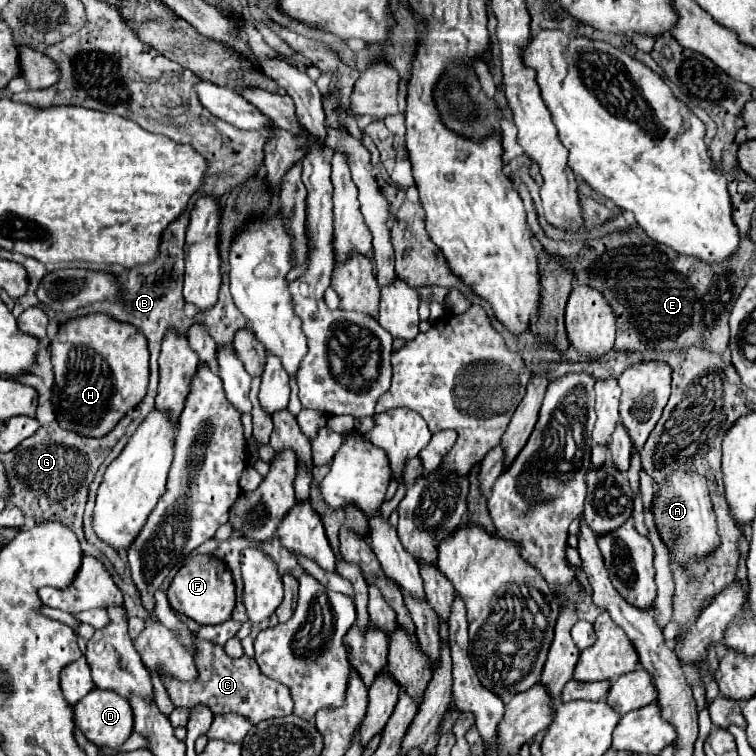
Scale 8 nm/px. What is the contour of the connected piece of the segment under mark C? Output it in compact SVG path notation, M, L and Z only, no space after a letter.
M194 636L194 664L198 670L198 678L190 680L190 682L180 682L178 678L162 672L162 684L166 686L166 692L170 696L170 702L178 708L194 708L196 704L204 704L208 706L214 714L226 714L226 712L236 712L240 716L246 716L252 724L258 724L266 718L274 718L274 716L288 716L292 712L292 694L290 688L284 686L278 680L266 678L256 660L248 658L248 656L240 656L240 658L230 658L224 652L224 646L208 642Z

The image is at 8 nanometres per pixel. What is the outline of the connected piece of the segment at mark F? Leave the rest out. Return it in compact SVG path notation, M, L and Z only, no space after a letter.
M196 554L192 556L174 576L168 588L170 606L178 612L184 612L198 624L220 624L226 622L236 606L236 586L232 572L224 566L224 562L214 562L216 556Z

